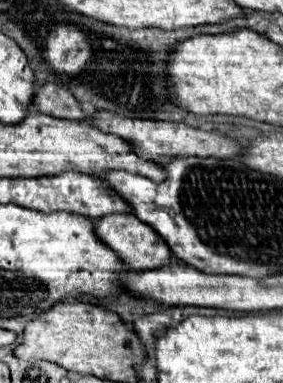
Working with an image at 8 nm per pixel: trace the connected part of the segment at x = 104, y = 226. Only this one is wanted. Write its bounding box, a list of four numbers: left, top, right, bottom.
[95,214,171,270]

